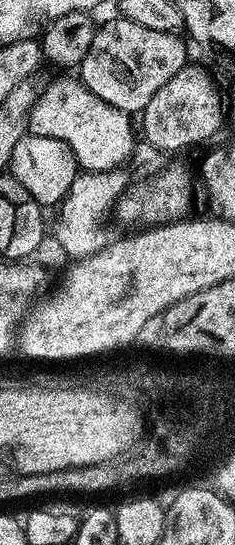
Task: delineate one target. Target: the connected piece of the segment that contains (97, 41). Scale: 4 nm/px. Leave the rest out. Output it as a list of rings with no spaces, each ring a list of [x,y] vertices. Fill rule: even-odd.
[[[119,16],[113,18],[113,22],[95,31],[89,51],[78,67],[78,78],[98,100],[106,100],[106,104],[136,116],[150,104],[154,92],[189,61],[188,50],[179,33],[156,32]]]

